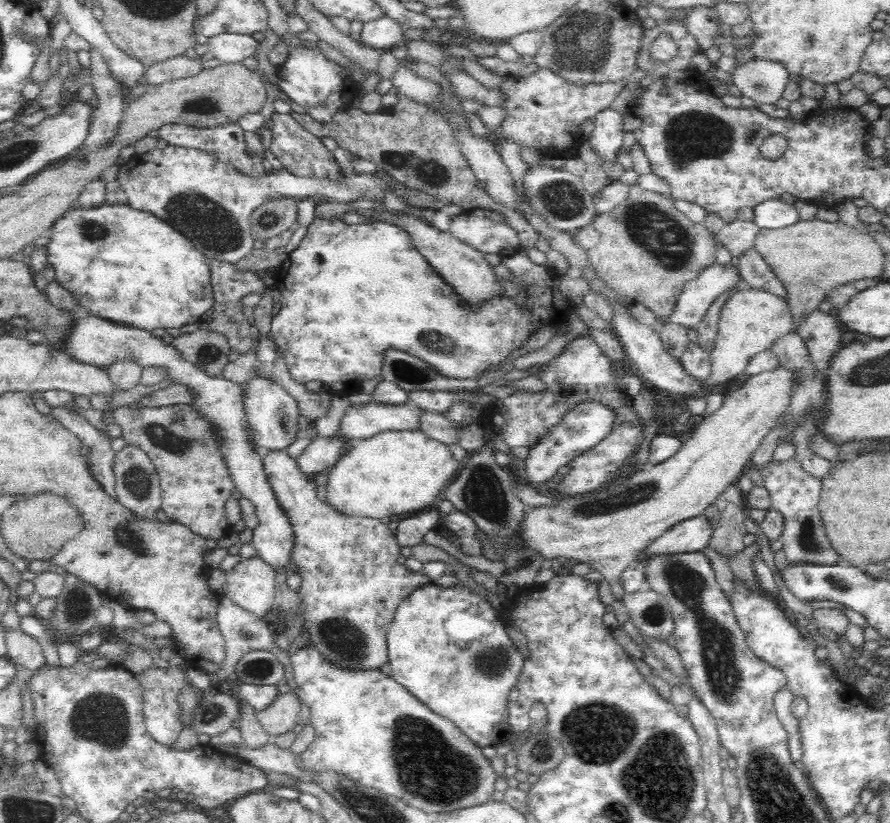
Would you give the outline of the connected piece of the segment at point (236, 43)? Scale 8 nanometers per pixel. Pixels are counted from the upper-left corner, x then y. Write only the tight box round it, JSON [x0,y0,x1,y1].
[208,33,257,63]

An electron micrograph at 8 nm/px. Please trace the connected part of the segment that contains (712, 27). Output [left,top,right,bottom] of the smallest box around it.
[683,7,718,49]

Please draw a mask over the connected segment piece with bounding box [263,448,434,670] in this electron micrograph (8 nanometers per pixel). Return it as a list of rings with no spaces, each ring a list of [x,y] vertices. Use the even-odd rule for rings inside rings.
[[[263,450],[263,468],[280,506],[287,513],[294,531],[294,550],[292,564],[298,566],[302,578],[298,596],[302,600],[300,611],[304,612],[304,625],[301,632],[310,634],[311,644],[316,646],[326,660],[339,664],[340,668],[359,668],[372,670],[380,668],[389,660],[387,655],[387,630],[398,605],[415,590],[424,585],[434,584],[426,574],[414,573],[405,565],[398,564],[397,538],[392,531],[378,519],[346,516],[334,511],[328,503],[316,497],[316,485],[307,478],[286,450]]]

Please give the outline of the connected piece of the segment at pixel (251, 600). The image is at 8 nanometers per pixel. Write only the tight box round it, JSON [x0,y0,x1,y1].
[225,557,276,619]

